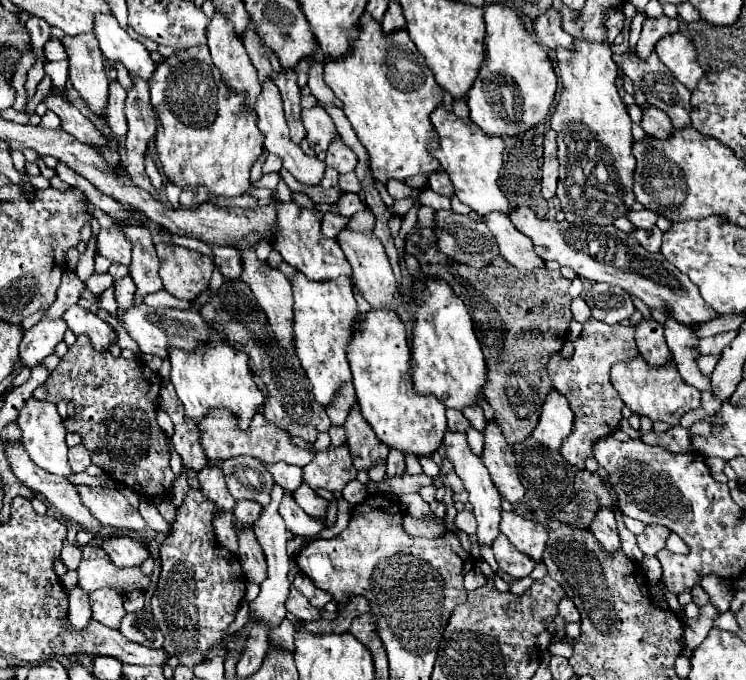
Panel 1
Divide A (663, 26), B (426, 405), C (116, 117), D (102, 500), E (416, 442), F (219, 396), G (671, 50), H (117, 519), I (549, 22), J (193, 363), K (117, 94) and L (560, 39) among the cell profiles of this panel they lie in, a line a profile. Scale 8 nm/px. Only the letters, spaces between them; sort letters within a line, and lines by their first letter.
A
B E
C K
D H
F J
G
I L

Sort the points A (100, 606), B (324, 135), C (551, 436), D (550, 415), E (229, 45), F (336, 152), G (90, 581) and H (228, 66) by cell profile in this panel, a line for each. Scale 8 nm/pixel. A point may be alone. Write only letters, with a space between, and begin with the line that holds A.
A
B
C D
E H
F
G

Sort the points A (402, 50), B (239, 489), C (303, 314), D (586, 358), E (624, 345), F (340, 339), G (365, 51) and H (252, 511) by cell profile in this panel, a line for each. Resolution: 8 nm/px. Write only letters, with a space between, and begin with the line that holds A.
A G
B
C F
D E
H

